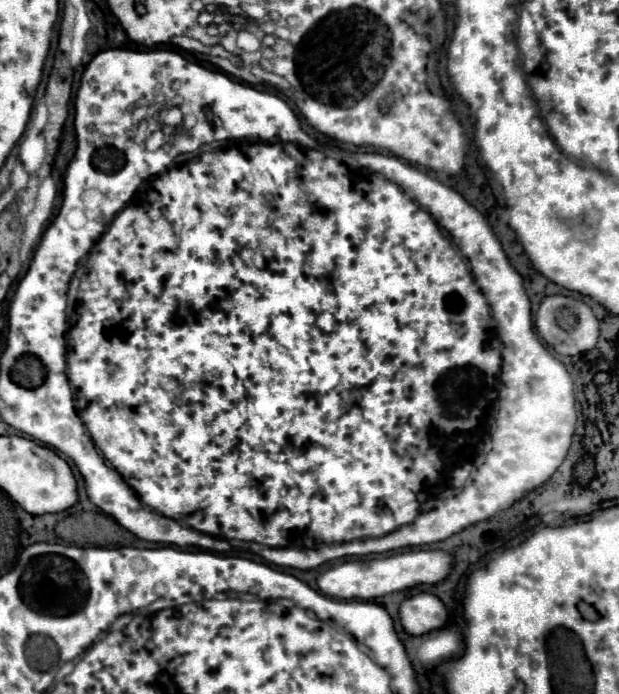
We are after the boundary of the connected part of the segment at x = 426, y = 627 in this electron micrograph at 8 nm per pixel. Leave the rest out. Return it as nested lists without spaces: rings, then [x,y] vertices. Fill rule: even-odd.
[[[420,592],[416,596],[406,598],[398,608],[398,618],[406,634],[422,636],[432,630],[438,630],[446,626],[448,612],[440,598],[434,594]]]

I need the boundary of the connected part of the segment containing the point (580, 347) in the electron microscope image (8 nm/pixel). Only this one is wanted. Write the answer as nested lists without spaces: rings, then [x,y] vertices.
[[[548,296],[540,302],[540,308],[536,312],[534,318],[536,324],[536,332],[542,340],[552,346],[558,354],[580,354],[580,352],[588,352],[590,348],[596,346],[598,342],[598,320],[592,314],[590,306],[586,306],[584,302],[578,302],[574,298],[568,296]]]

